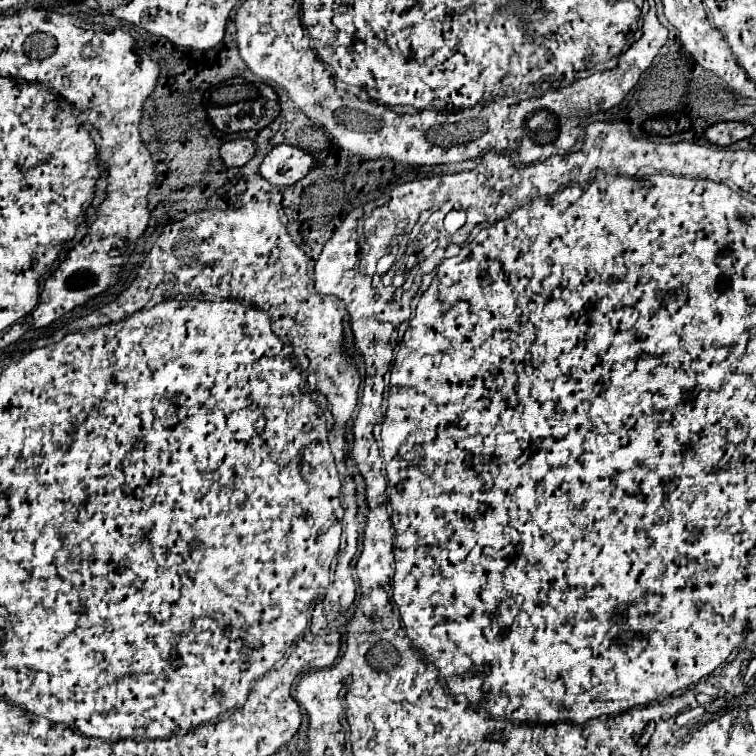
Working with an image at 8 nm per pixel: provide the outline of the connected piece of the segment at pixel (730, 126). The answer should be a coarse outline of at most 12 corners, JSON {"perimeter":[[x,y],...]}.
{"perimeter":[[720,122],[706,130],[706,140],[730,146],[750,138],[746,122]]}

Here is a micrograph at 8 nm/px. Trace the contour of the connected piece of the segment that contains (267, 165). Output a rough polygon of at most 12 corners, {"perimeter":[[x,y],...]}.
{"perimeter":[[276,146],[262,176],[276,186],[302,180],[316,160],[300,148]]}

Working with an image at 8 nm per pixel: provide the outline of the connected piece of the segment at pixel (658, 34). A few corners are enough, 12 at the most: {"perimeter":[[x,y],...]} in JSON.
{"perimeter":[[654,8],[644,16],[642,68],[648,68],[668,40]]}

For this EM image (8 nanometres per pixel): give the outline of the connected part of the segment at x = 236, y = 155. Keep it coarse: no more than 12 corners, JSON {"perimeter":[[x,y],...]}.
{"perimeter":[[248,138],[226,142],[220,156],[226,166],[244,166],[256,154]]}

